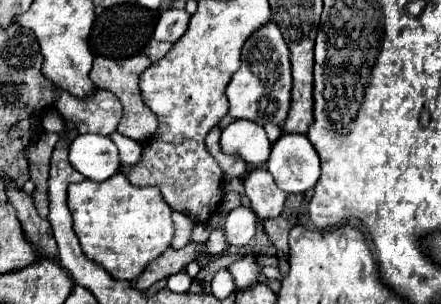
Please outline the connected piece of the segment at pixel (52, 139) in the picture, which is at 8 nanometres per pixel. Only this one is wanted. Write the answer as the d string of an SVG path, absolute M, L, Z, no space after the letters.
M43 134L35 144L29 146L29 162L31 162L31 180L35 182L33 204L39 216L47 216L49 200L47 200L47 178L49 178L49 158L59 140L59 134Z

